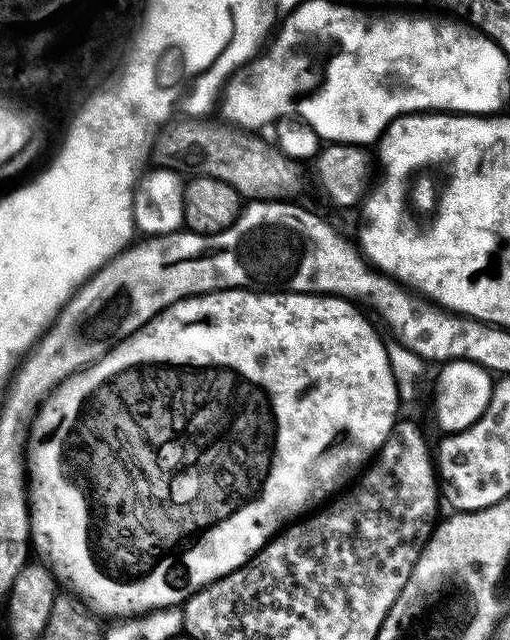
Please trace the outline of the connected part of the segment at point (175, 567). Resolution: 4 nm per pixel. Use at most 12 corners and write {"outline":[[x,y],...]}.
{"outline":[[335,295],[159,313],[34,423],[116,619],[347,490],[402,410]]}

